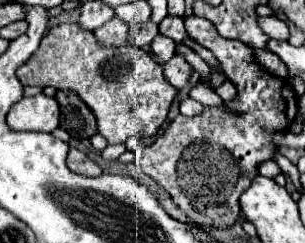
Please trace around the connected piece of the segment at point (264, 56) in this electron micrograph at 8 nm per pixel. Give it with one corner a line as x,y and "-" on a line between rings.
255,50
255,56
257,56
257,60
259,60
271,74
275,74
275,76
279,76
279,78
287,78
287,76
289,76
289,70
287,70
285,62
283,62
277,54
273,54
271,50

